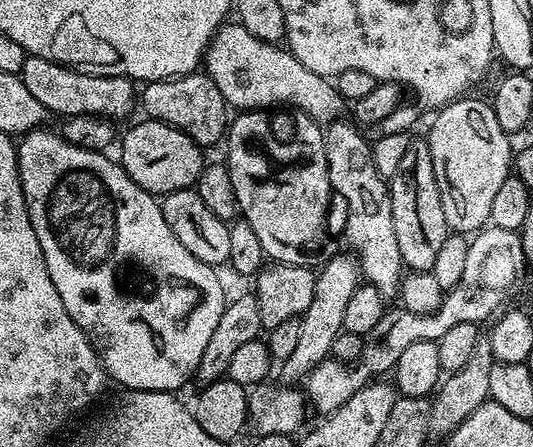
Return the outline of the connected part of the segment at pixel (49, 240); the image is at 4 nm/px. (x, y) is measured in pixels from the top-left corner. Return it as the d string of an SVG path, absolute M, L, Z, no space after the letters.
M38 128L30 134L24 135L16 143L17 167L19 168L19 180L23 188L23 196L27 204L27 212L31 216L31 224L35 228L35 236L39 236L39 248L43 248L47 260L47 272L51 272L51 284L59 292L63 300L63 308L67 308L67 316L79 324L79 328L89 337L89 343L101 359L105 373L113 378L125 390L163 390L166 392L180 391L180 386L188 378L192 379L197 372L199 360L203 360L203 351L207 348L207 340L211 340L211 332L215 332L215 324L219 324L219 316L223 316L227 305L225 290L221 287L221 278L214 267L203 264L203 260L195 260L183 244L167 228L167 220L163 220L160 201L154 195L147 193L131 176L123 169L120 161L108 158L97 150L88 150L88 145L71 143L60 133L52 134L49 128Z

